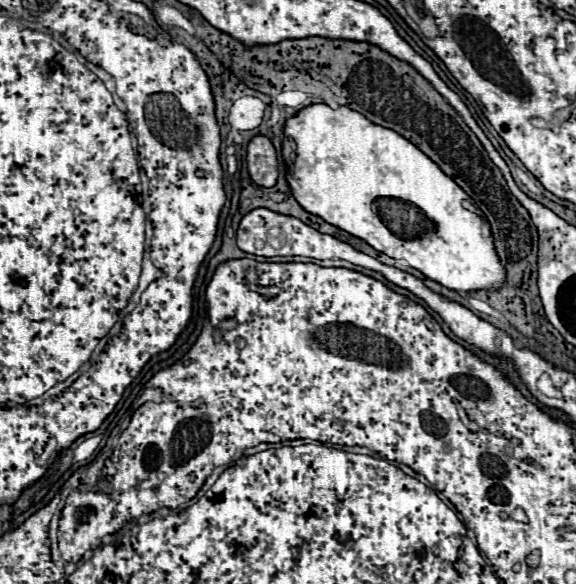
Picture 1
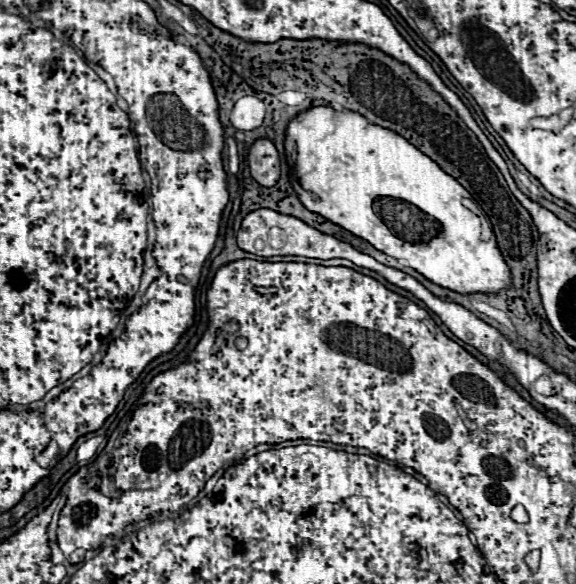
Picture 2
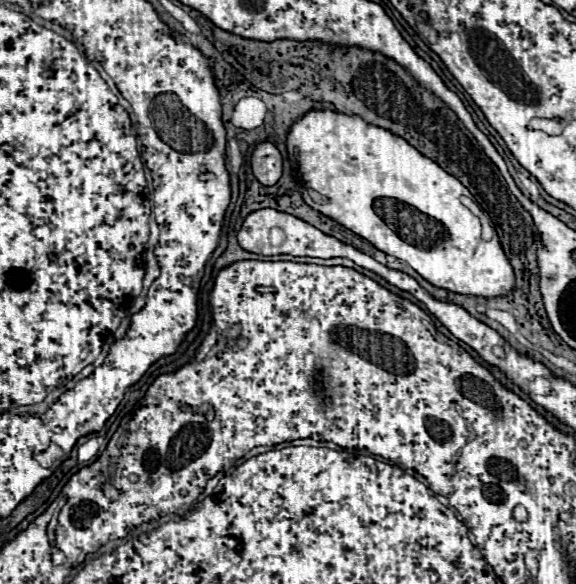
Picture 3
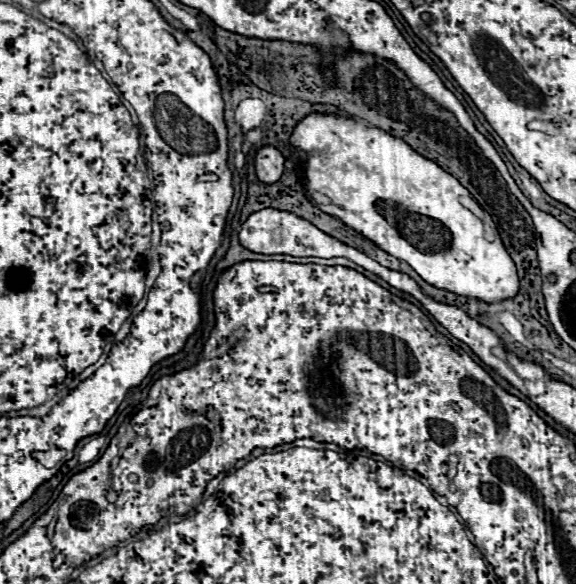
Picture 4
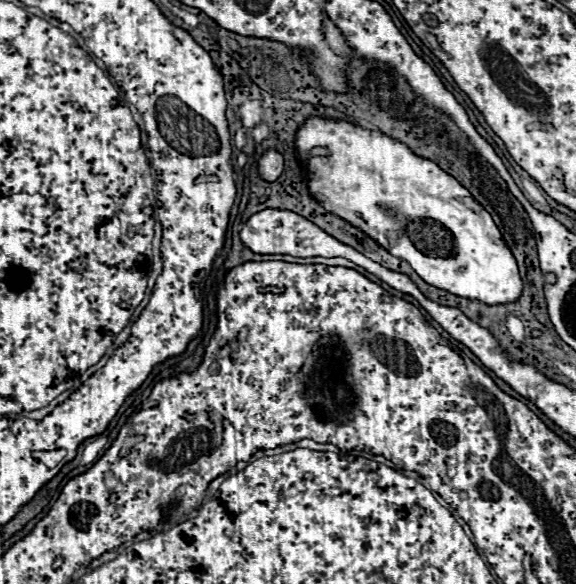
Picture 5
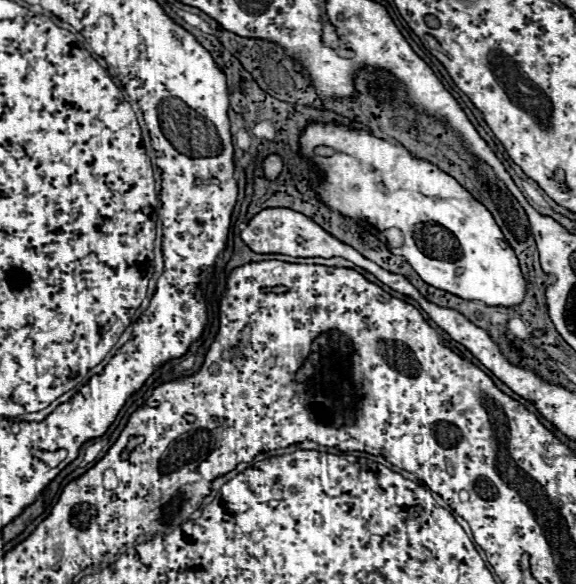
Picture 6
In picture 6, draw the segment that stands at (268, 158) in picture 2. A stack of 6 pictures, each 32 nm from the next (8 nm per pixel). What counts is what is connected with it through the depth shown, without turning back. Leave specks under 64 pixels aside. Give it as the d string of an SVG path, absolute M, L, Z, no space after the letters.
M268 154L262 160L262 170L264 170L264 178L268 178L268 180L278 178L278 174L282 172L282 158L278 154Z

